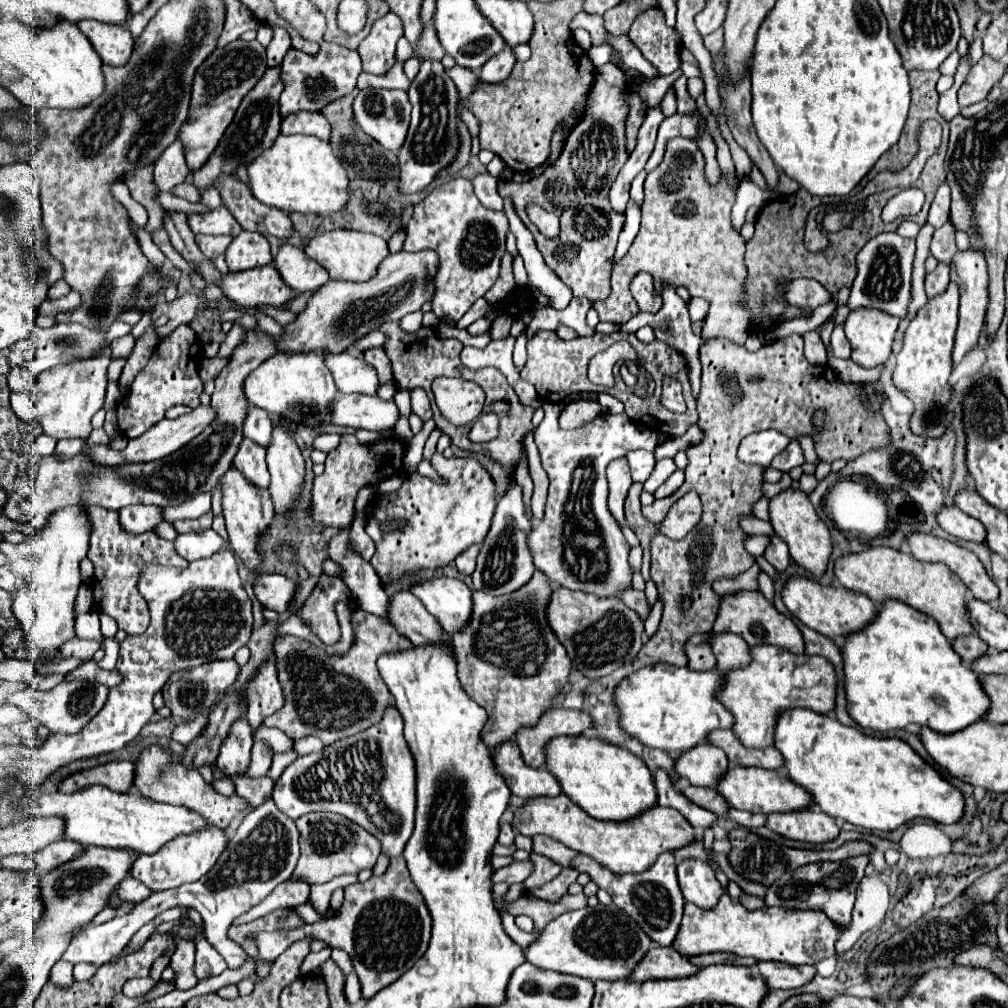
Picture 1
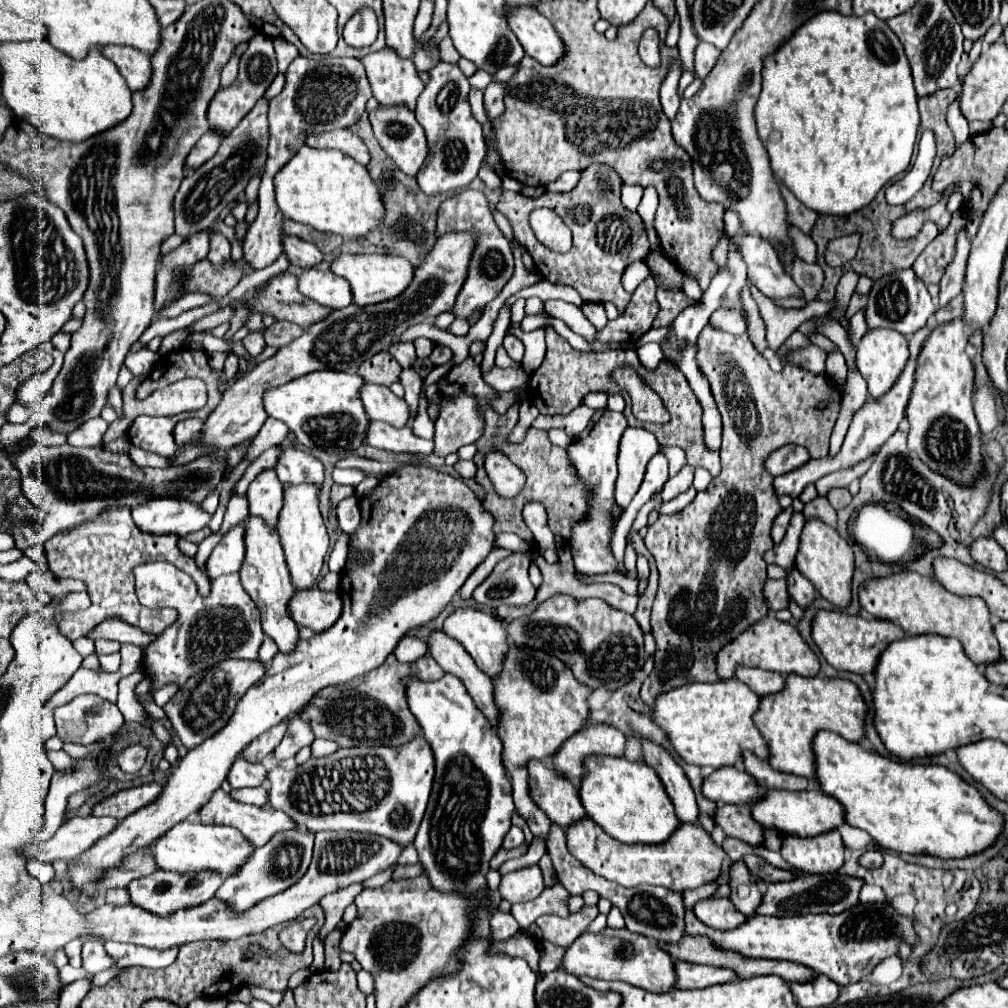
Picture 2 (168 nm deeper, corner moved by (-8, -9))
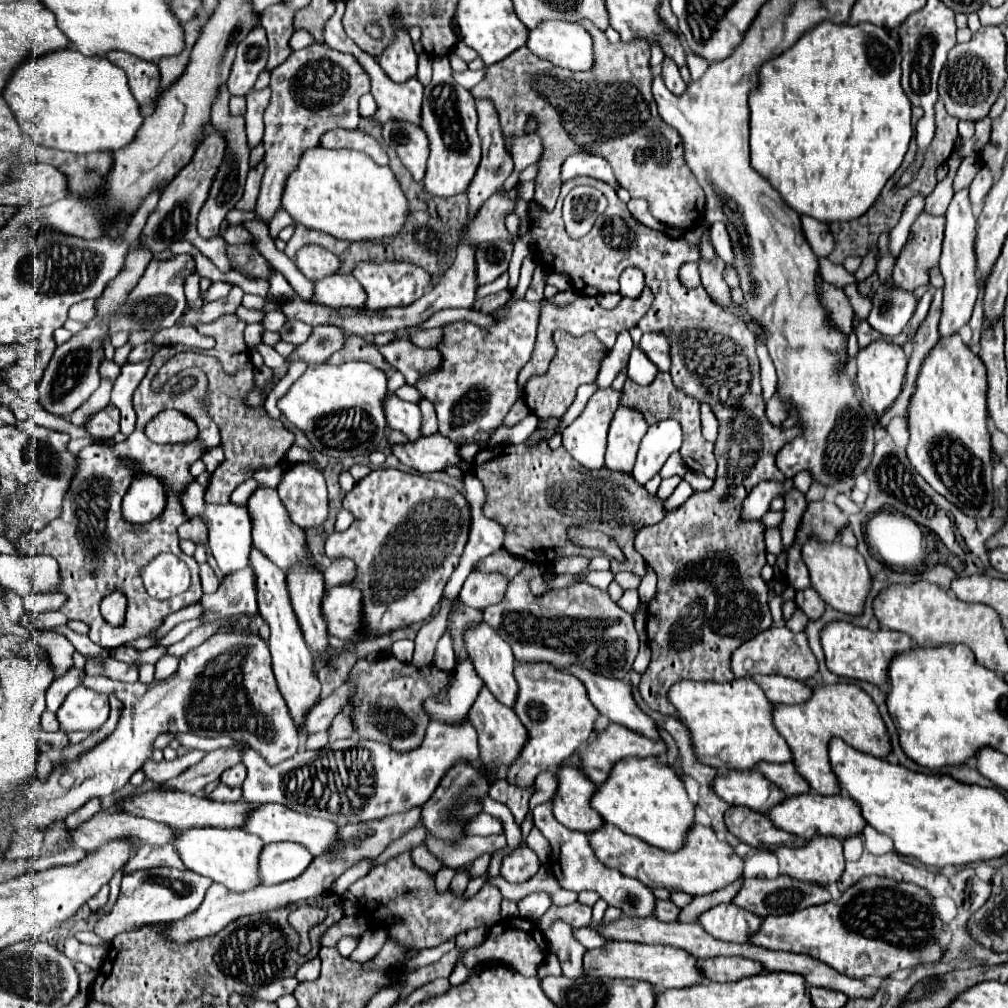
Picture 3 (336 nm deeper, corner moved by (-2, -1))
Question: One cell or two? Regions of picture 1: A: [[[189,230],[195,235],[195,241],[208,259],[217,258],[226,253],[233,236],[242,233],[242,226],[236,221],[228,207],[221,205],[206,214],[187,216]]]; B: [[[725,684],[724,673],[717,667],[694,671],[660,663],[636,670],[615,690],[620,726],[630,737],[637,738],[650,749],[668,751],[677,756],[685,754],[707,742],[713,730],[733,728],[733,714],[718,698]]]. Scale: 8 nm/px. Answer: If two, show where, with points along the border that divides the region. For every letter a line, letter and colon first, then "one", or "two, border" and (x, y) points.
A: two, border (195, 235), (226, 234), (232, 236)
B: one

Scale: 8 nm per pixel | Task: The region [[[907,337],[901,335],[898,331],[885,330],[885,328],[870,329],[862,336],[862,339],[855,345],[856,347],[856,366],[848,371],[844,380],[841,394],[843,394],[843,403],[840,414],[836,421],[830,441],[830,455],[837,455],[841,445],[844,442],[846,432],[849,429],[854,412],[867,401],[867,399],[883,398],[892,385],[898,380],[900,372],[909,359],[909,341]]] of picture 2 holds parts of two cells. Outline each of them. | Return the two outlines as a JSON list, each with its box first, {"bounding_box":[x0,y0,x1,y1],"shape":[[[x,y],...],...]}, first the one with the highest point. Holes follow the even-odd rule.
[{"bounding_box":[855,328,909,399],"shape":[[[885,328],[870,329],[862,336],[862,339],[855,345],[856,366],[862,374],[868,388],[869,398],[879,399],[891,390],[892,385],[898,380],[900,372],[909,359],[909,341],[907,337],[898,331],[885,330]]]},{"bounding_box":[829,367,869,455],"shape":[[[857,367],[848,371],[843,384],[841,391],[841,394],[843,394],[842,409],[833,429],[832,441],[829,444],[830,455],[839,453],[854,412],[869,399],[867,384],[862,374],[858,372]]]}]

